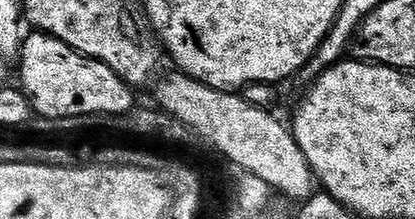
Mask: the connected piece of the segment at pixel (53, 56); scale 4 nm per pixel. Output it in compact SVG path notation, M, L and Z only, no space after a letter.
M31 31L25 37L20 53L22 81L25 92L39 117L68 118L72 115L123 116L135 107L135 89L131 88L108 66L82 56L74 48L45 32Z

